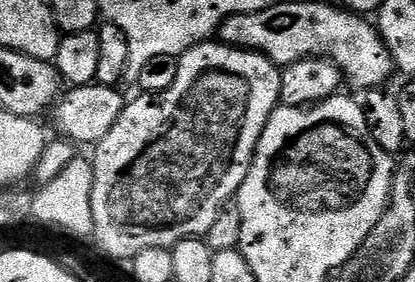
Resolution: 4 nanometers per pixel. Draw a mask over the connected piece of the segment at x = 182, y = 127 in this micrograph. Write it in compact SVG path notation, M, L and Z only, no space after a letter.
M206 42L189 48L177 61L179 74L175 74L175 82L167 86L167 90L152 94L138 95L138 100L130 99L125 109L119 114L115 126L96 145L97 153L91 156L93 165L93 189L91 190L91 218L93 219L93 236L97 244L109 256L117 260L132 261L135 254L152 248L172 249L173 245L184 240L196 240L208 237L215 218L219 218L219 210L230 203L240 190L242 182L247 178L249 168L253 165L253 156L257 153L257 143L271 118L271 114L279 106L281 95L281 68L272 64L259 52L251 52L248 48L235 48L231 44Z

